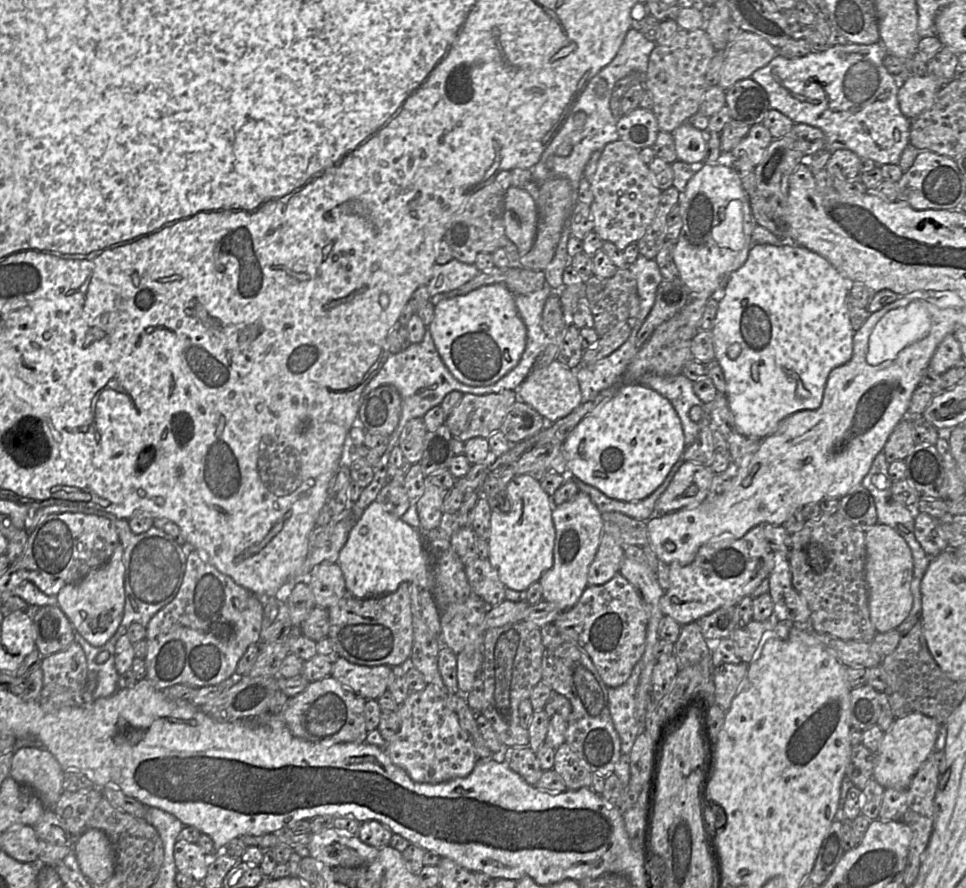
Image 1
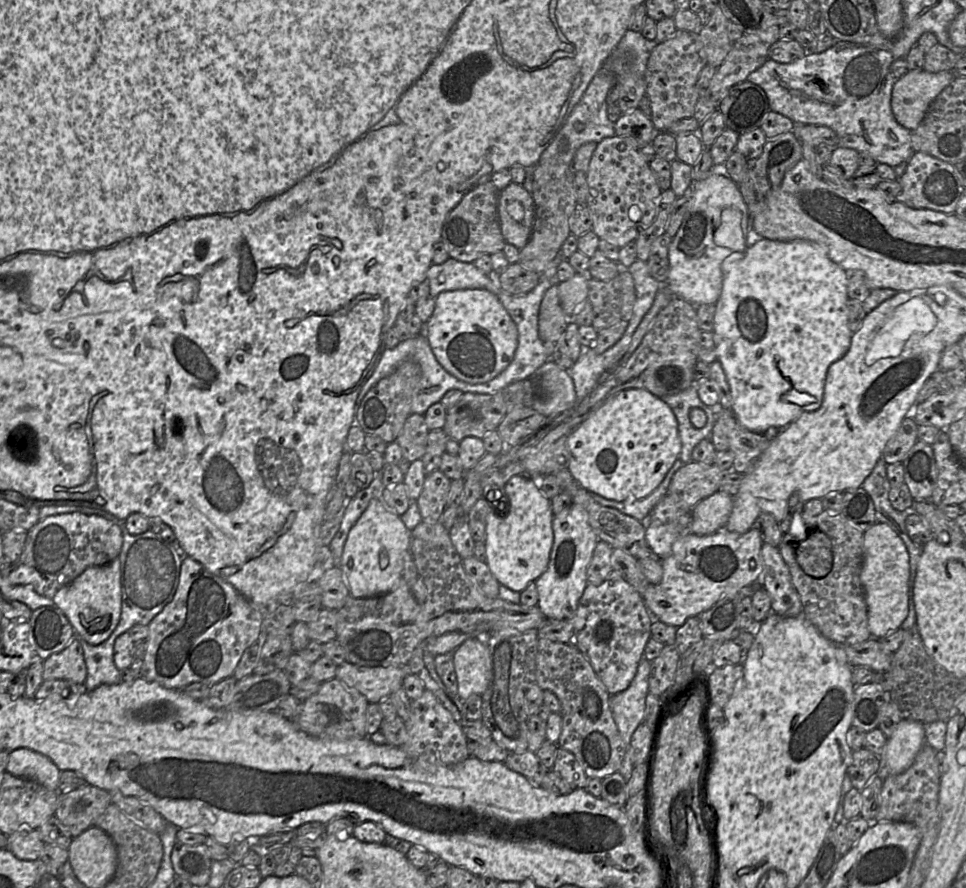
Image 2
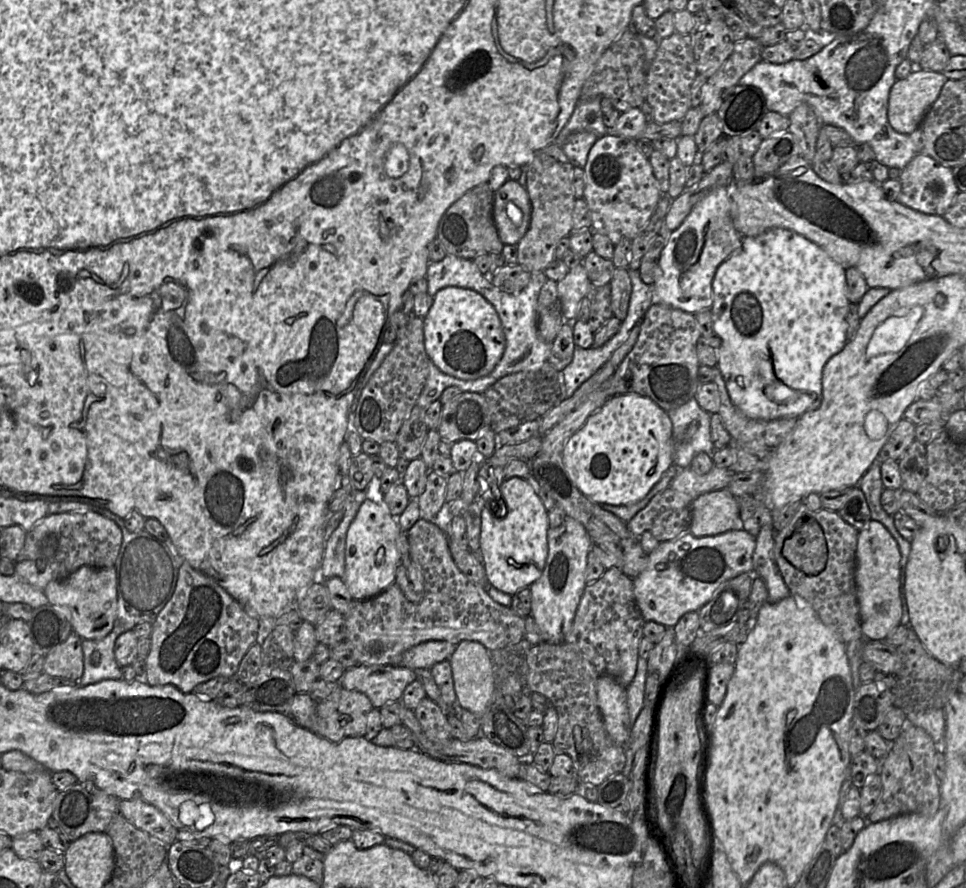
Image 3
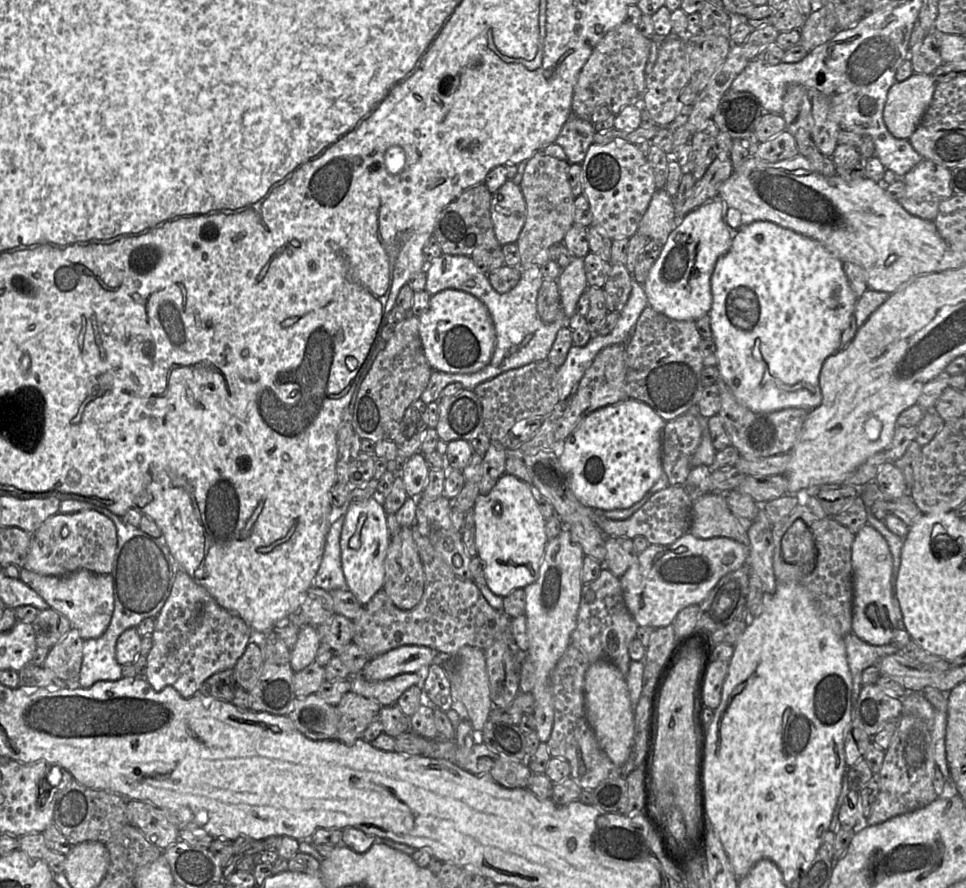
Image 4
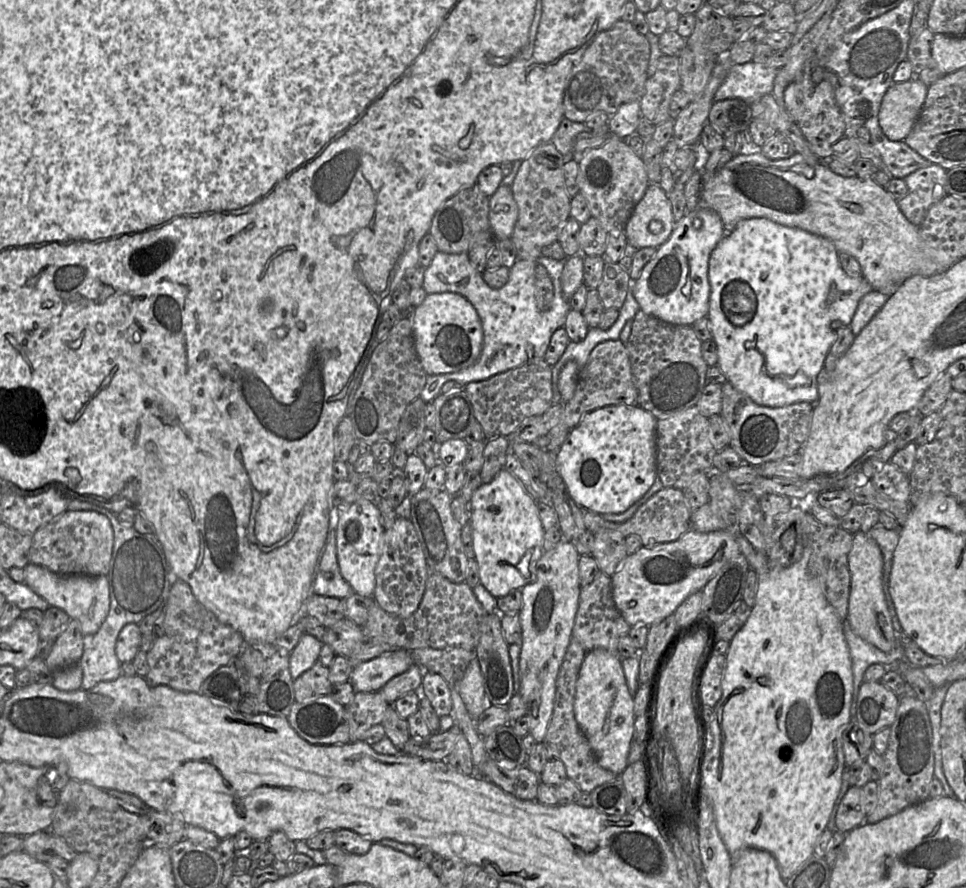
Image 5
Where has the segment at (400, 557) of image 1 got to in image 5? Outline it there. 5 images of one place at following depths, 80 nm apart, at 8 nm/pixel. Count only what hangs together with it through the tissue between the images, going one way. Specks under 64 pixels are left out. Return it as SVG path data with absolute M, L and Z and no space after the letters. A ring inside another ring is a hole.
M358 500L337 509L336 546L340 572L355 593L372 597L376 585L375 569L382 553L385 532L380 511L376 503L367 500Z

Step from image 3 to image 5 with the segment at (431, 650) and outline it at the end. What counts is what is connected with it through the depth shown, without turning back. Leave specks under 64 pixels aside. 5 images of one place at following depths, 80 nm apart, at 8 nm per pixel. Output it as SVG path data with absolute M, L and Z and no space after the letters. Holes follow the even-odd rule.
M394 649L354 666L349 681L356 692L377 692L415 663L411 651Z

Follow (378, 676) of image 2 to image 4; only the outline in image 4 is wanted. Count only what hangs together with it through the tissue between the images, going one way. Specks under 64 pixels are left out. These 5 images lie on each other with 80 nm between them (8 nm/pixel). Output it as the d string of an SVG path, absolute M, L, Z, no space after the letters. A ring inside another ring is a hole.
M361 673L351 676L350 678L350 691L356 694L362 695L368 699L378 702L382 707L391 706L396 704L398 698L411 686L422 686L422 674L421 673L403 673L393 678L382 681L368 681Z

